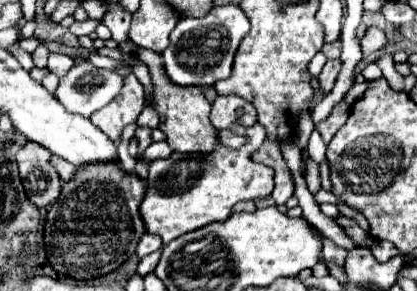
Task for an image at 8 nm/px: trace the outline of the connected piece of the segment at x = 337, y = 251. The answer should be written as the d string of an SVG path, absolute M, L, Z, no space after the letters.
M317 231L317 237L321 237L321 243L323 243L323 257L327 261L333 261L337 265L343 265L345 263L345 257L347 257L347 251L339 245L335 245L331 239L327 239L323 233Z

